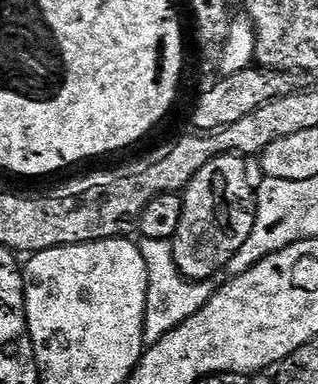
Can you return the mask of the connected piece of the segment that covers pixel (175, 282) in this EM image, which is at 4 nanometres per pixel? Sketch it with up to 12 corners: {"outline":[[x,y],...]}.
{"outline":[[169,240],[138,244],[148,266],[143,341],[190,320],[209,283],[188,280]]}

